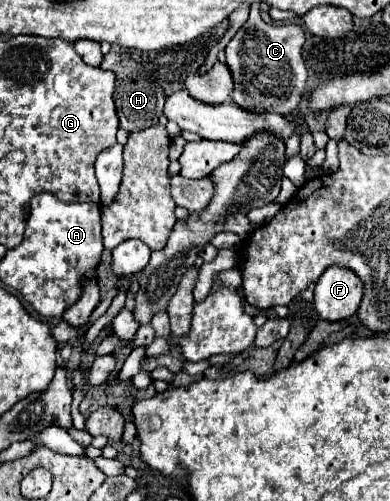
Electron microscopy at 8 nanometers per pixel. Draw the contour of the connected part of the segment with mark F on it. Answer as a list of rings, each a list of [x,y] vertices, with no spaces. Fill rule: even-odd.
[[[330,266],[316,282],[314,308],[322,320],[346,320],[356,314],[362,292],[364,286],[352,270]]]

